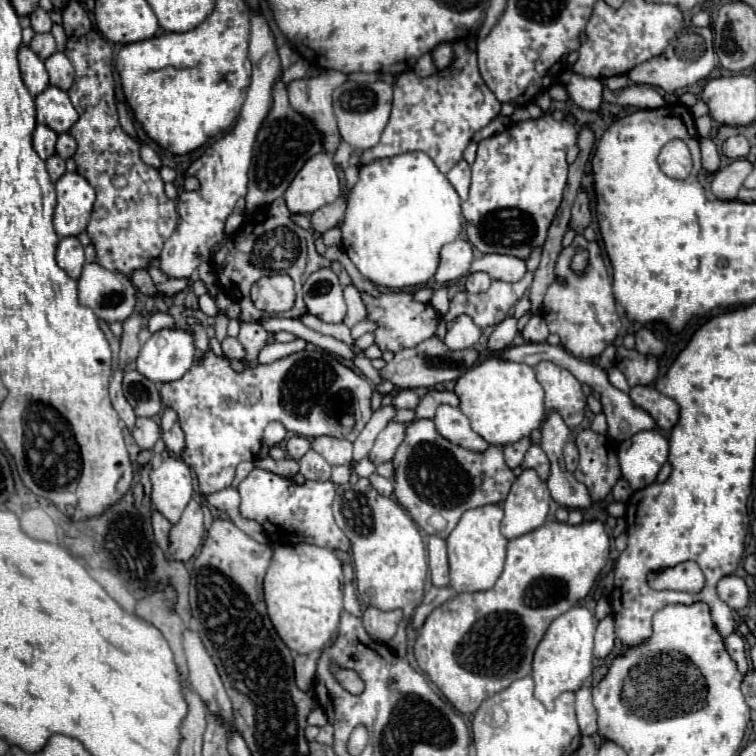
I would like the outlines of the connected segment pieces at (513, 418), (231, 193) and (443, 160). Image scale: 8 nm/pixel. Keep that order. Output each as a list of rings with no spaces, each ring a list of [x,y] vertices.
[[[514,317],[500,321],[488,339],[488,357],[458,377],[454,387],[460,411],[468,417],[472,429],[492,445],[508,445],[528,437],[544,421],[544,389],[536,381],[534,369],[524,363],[508,361],[500,353],[512,345],[516,335]]]
[[[262,15],[252,17],[248,57],[252,61],[252,83],[248,87],[248,97],[242,105],[236,125],[218,141],[214,141],[210,147],[206,147],[206,151],[186,171],[188,177],[196,177],[200,181],[200,189],[192,193],[182,193],[178,197],[178,215],[182,221],[178,223],[176,231],[166,241],[158,257],[160,271],[170,279],[188,279],[192,271],[198,269],[200,261],[210,261],[210,249],[222,243],[226,237],[224,233],[226,217],[234,211],[236,201],[246,195],[248,167],[252,159],[252,147],[258,133],[258,125],[262,125],[270,109],[270,85],[274,85],[274,77],[282,73],[278,65],[274,35]]]
[[[462,39],[454,41],[452,49],[454,59],[448,65],[450,69],[438,71],[430,77],[418,77],[414,71],[398,75],[394,83],[390,121],[380,137],[380,143],[362,151],[360,163],[370,163],[374,159],[408,151],[424,151],[442,173],[448,173],[462,159],[472,135],[500,113],[500,101],[494,97],[494,93],[490,93],[478,73],[476,53]]]

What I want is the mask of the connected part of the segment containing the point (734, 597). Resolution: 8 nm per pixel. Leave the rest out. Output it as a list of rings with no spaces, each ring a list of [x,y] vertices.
[[[726,575],[718,581],[718,597],[732,609],[744,609],[748,603],[748,587],[736,575]]]

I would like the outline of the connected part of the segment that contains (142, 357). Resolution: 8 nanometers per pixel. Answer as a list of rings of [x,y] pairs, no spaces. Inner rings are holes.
[[[188,327],[160,329],[142,345],[136,369],[154,383],[180,379],[196,361],[194,333]]]

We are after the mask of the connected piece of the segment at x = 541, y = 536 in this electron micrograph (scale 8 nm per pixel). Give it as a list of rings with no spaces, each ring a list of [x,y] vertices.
[[[548,521],[522,537],[510,539],[504,571],[492,589],[458,593],[428,615],[414,643],[418,667],[460,713],[474,713],[484,699],[506,689],[512,681],[530,675],[534,649],[544,637],[548,625],[588,595],[598,573],[606,565],[608,553],[610,537],[600,521],[586,521],[582,525]]]

